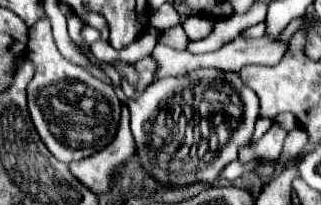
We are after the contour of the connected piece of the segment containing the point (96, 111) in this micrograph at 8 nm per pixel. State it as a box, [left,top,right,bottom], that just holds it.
[28,20,120,164]

